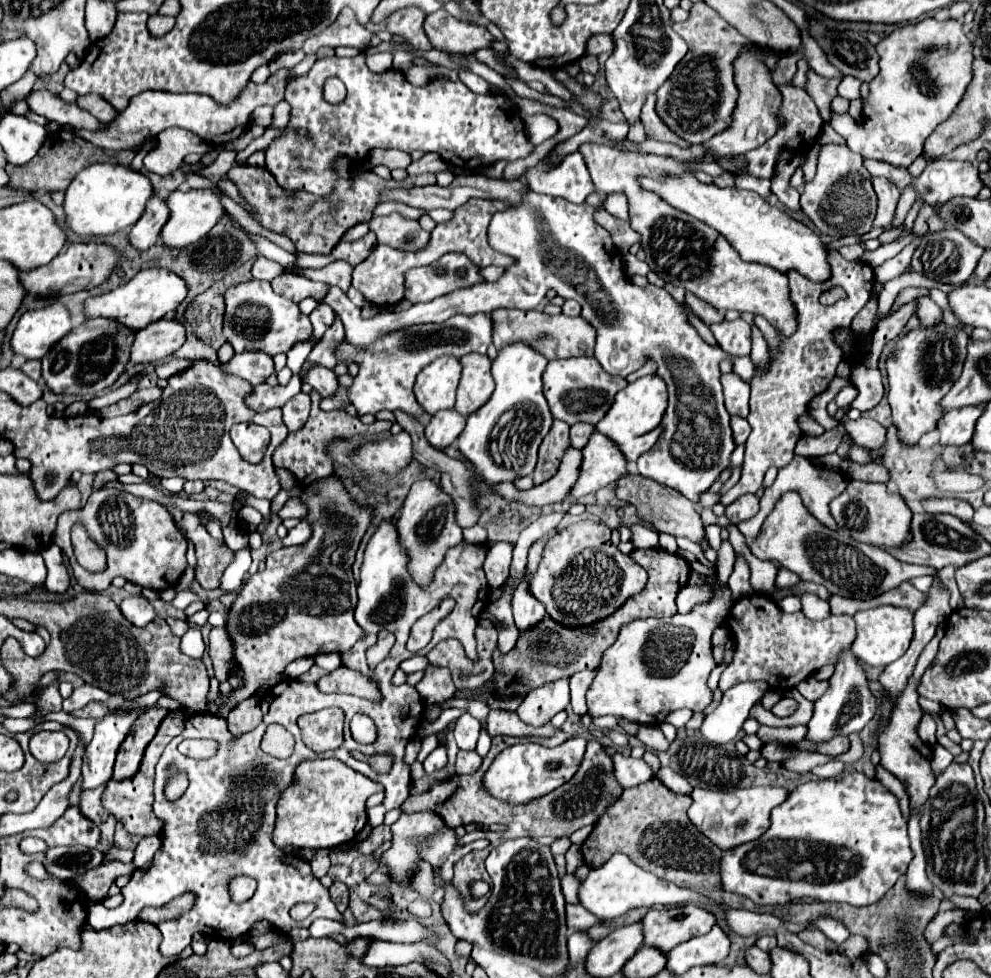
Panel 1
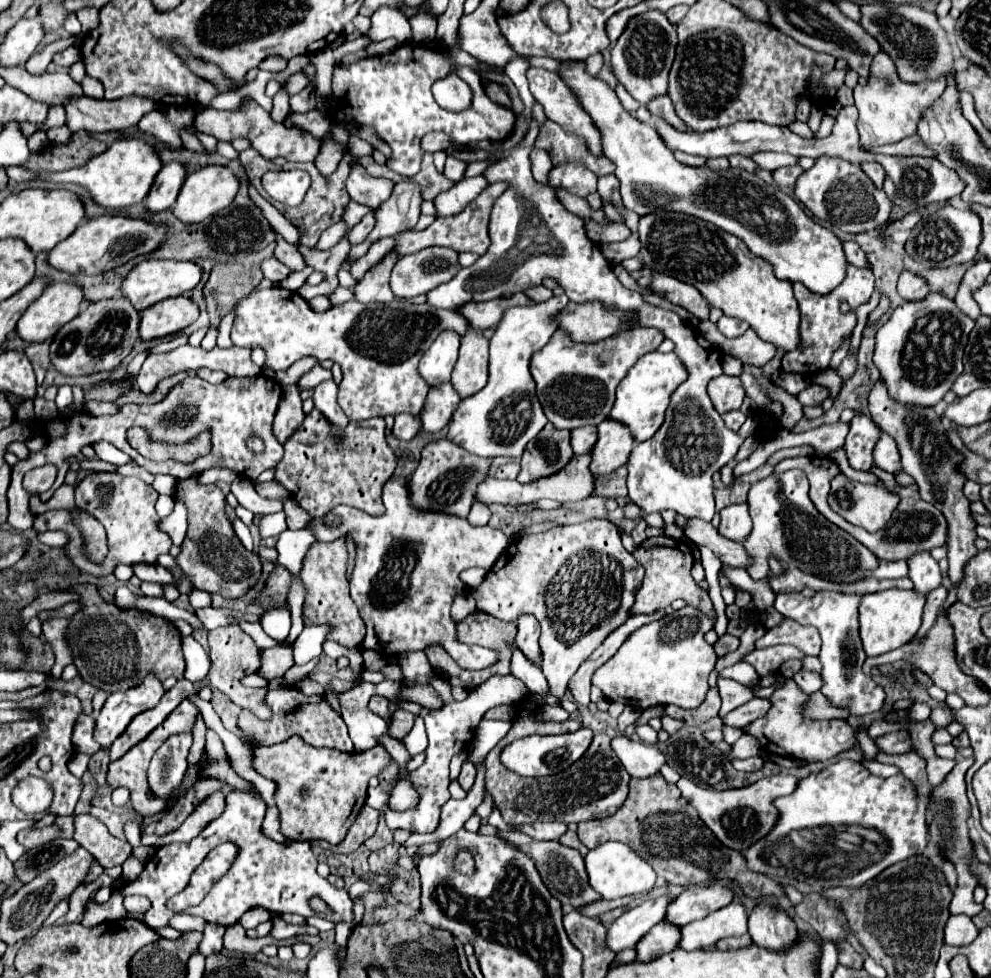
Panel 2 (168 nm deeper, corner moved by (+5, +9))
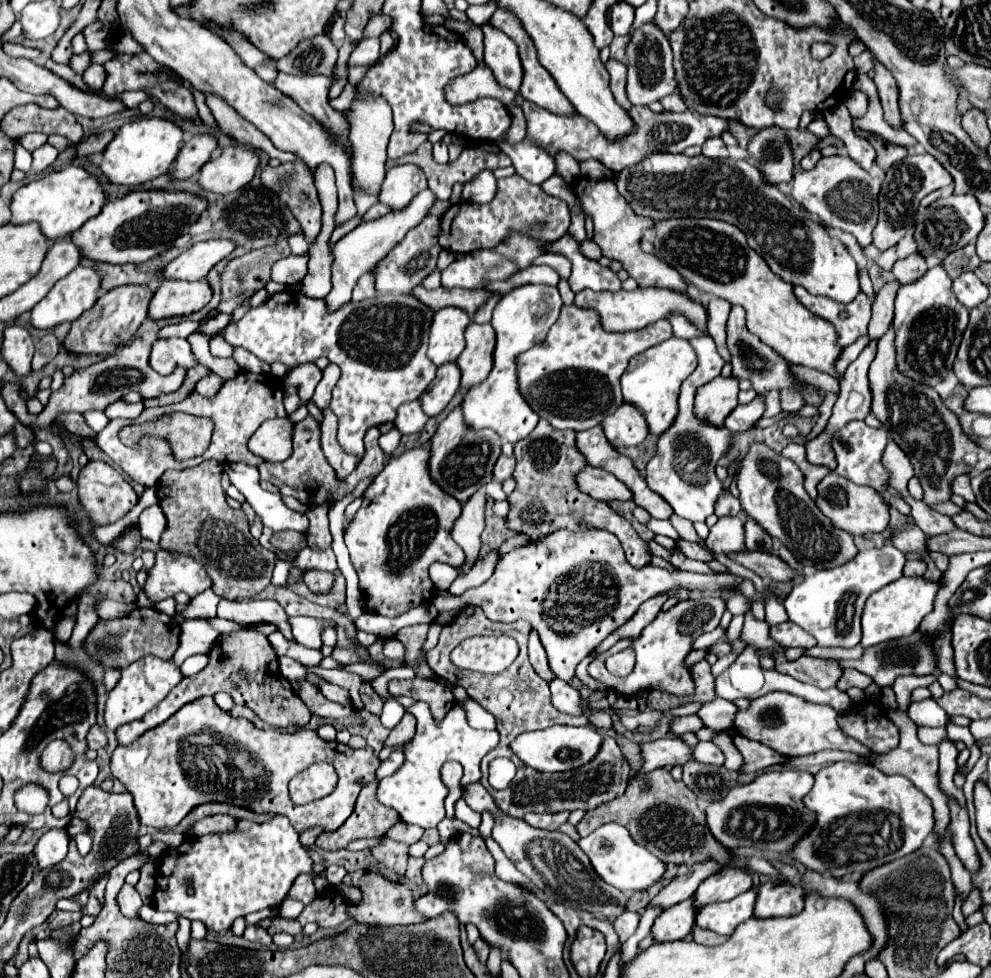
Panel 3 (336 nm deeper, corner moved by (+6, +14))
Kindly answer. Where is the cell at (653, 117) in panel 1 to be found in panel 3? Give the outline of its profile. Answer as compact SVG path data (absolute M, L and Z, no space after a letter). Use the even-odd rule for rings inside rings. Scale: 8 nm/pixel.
M678 92L665 96L660 103L666 111L683 112L687 109Z

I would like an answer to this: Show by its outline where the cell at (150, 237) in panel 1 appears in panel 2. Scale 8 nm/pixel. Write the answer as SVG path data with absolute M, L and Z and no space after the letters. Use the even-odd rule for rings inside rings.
M171 161L167 165L163 165L161 173L155 177L153 189L149 191L147 197L147 209L157 213L163 209L169 209L171 205L175 205L177 193L183 185L187 177L187 165L181 161Z

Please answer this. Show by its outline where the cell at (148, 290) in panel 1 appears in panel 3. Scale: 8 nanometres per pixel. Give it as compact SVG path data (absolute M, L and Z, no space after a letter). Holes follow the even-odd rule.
M230 240L198 242L160 270L160 280L204 280L210 268L234 250Z

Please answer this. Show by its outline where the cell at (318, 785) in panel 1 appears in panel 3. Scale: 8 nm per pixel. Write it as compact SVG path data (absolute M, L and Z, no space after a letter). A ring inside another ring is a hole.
M210 696L184 704L176 716L148 730L134 744L118 746L110 760L112 776L134 796L134 806L144 826L172 828L194 806L216 800L246 806L254 812L284 814L296 832L314 826L328 832L338 830L352 814L360 790L376 778L378 766L380 760L370 746L354 750L336 740L326 742L314 730L304 728L296 732L258 730L246 718L232 718L220 710ZM314 762L334 764L336 774L340 774L336 788L320 800L296 806L290 802L288 782Z

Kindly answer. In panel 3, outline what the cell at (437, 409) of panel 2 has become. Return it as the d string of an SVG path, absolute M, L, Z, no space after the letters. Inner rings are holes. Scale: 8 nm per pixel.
M454 362L452 364L442 364L438 368L438 372L436 372L436 378L430 382L426 392L420 396L422 410L430 418L438 416L446 408L446 404L452 400L458 386L460 386L460 370L458 370L458 366Z

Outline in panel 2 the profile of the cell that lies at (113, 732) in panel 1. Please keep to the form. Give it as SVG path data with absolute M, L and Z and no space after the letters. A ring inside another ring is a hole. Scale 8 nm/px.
M147 673L139 685L127 691L111 693L97 715L95 739L99 745L109 747L127 729L131 719L147 709L153 709L161 701L163 693L165 687L153 673Z

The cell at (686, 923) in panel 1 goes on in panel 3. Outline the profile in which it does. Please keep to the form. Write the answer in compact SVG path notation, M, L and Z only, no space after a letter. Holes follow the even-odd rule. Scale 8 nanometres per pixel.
M728 866L722 872L716 872L716 876L708 876L708 880L704 880L700 888L694 892L692 902L694 908L702 908L706 904L732 900L738 894L750 890L750 886L752 886L752 878L746 872Z

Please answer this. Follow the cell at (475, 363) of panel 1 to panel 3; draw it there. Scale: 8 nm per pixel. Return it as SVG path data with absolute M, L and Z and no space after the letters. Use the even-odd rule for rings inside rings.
M470 322L466 328L466 348L458 356L456 364L462 372L460 390L466 392L472 386L478 386L492 370L492 352L494 352L494 328L490 324Z

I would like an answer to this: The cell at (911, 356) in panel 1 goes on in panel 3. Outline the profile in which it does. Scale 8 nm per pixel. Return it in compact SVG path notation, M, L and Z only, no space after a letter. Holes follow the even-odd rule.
M938 264L930 268L920 280L900 286L896 294L896 308L892 328L896 332L896 366L918 384L936 386L946 372L952 370L960 340L968 324L970 310L960 304L952 292L952 280Z

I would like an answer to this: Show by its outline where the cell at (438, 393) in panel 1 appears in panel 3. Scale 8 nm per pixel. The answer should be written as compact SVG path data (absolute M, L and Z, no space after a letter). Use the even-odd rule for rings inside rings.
M442 308L434 314L430 328L428 358L436 364L454 362L464 350L464 330L470 324L470 316L460 308Z

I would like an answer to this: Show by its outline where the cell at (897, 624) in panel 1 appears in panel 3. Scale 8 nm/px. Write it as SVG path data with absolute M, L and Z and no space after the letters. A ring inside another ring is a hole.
M902 576L900 580L880 588L874 592L864 606L862 612L862 646L870 648L886 640L896 640L896 638L906 638L914 634L922 622L922 618L932 610L934 596L938 590L938 582L926 582L924 578L906 578Z

